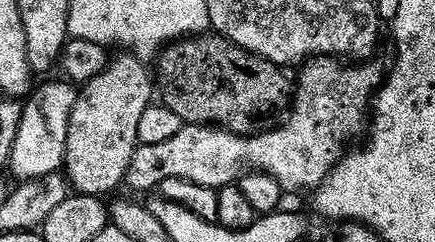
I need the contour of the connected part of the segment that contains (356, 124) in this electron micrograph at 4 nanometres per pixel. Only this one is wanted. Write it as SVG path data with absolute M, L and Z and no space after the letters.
M332 57L312 58L300 66L301 78L295 81L295 96L291 112L284 118L285 125L278 124L255 137L239 137L216 127L185 125L179 135L175 135L175 139L167 139L167 143L138 144L125 176L125 185L137 193L149 193L152 189L153 192L160 190L161 184L167 179L187 179L191 183L199 183L199 187L211 187L220 191L226 185L240 182L243 174L249 170L271 175L271 179L278 181L286 194L301 193L304 189L316 191L329 180L333 168L345 156L347 147L366 136L367 126L371 121L371 102L383 84L383 69L381 73L380 67L373 64L357 63L354 64L354 69L344 69L341 66L344 64Z

